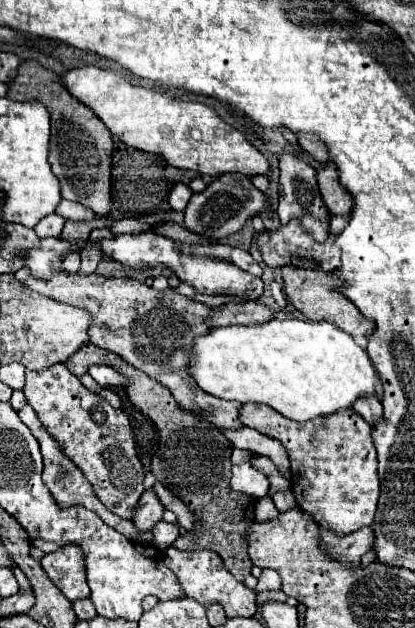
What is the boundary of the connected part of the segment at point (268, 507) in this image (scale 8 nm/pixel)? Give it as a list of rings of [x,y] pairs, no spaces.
[[[265,496],[265,498],[261,498],[261,500],[257,500],[257,504],[255,504],[255,520],[269,520],[269,518],[275,518],[279,512],[277,512],[277,508],[275,508],[275,504],[273,504],[273,500],[269,498],[269,496]]]

